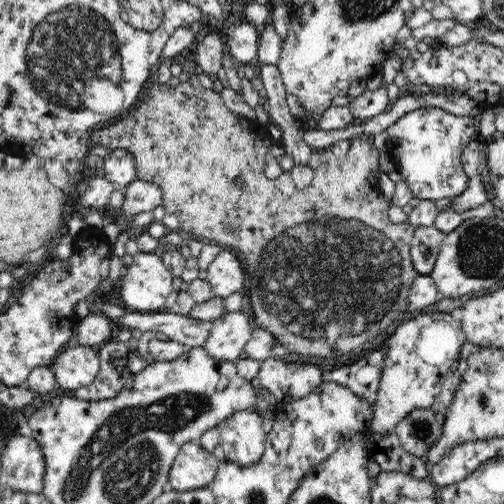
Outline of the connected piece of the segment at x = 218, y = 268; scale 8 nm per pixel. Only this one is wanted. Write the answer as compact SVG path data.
M222 247L218 256L210 262L205 279L211 284L213 292L222 298L245 293L247 286L240 256L225 247Z

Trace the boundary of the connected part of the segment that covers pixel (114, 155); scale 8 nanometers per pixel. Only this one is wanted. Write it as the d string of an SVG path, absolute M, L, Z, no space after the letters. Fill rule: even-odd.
M128 149L110 150L104 159L105 177L116 189L124 189L130 182L136 180L136 162L134 162L134 155Z

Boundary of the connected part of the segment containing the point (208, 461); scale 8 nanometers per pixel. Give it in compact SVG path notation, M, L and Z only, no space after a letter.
M183 444L169 472L173 491L185 492L207 488L218 470L219 460L200 444Z

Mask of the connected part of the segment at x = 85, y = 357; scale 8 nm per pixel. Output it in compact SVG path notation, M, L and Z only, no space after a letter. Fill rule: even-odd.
M77 345L64 349L51 364L57 384L66 390L88 386L99 373L97 348Z

